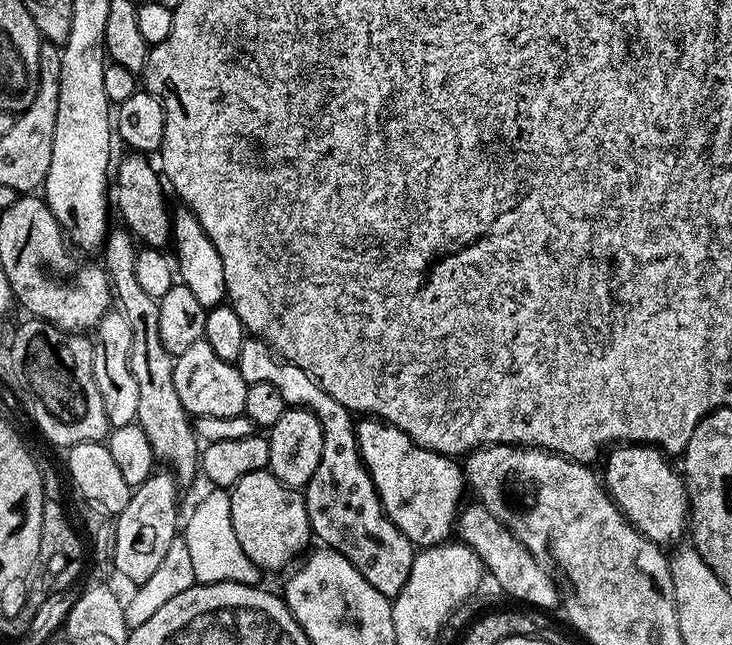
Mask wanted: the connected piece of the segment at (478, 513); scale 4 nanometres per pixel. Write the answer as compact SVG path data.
M479 502L461 507L458 512L458 536L469 548L478 554L484 571L512 600L521 600L524 604L533 604L536 608L552 608L561 603L562 592L552 581L552 576L543 568L541 561L521 540L513 536L512 531L498 517L490 514Z

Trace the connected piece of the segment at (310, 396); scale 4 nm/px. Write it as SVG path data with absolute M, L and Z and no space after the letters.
M244 339L234 363L248 385L266 382L282 394L285 405L309 408L316 415L322 426L322 458L303 489L312 535L323 547L342 554L378 594L395 598L410 574L414 546L380 505L380 495L360 456L353 413L338 398L330 398L306 370L277 356L265 340Z

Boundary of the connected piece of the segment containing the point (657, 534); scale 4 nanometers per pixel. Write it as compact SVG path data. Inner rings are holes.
M624 444L623 446L616 446L611 449L612 452L608 456L608 461L604 464L604 472L602 471L602 483L606 491L608 491L608 497L612 499L614 503L616 503L620 508L620 513L626 517L631 524L641 532L646 538L653 541L653 543L661 545L661 546L669 546L668 544L675 545L677 542L675 540L680 540L683 538L685 539L686 536L686 529L689 527L690 524L690 505L688 502L688 489L684 486L684 478L683 475L678 471L677 465L676 468L671 459L665 453L657 450L655 447L652 446L641 446L639 444Z

